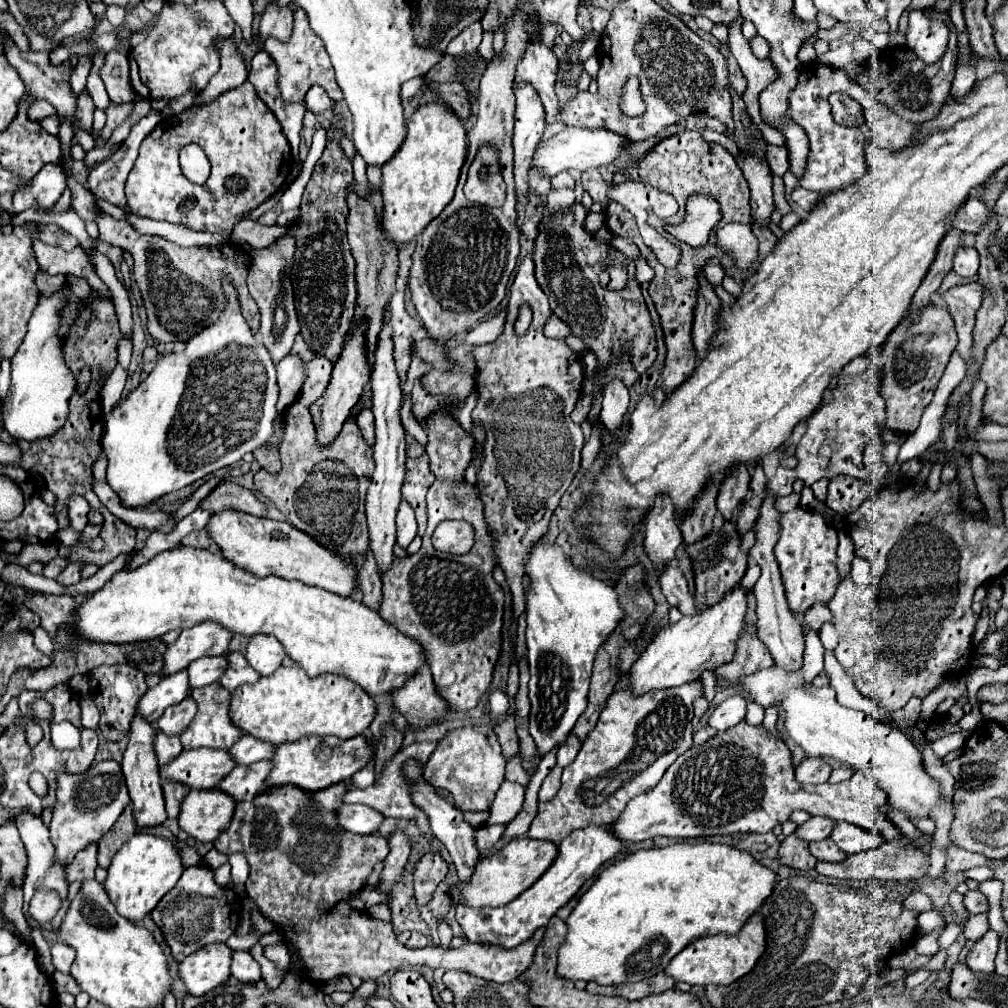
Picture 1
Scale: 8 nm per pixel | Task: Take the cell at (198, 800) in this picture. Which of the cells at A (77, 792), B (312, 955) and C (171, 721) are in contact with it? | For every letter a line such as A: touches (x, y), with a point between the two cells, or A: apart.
A: apart
B: touches (229, 825)
C: apart

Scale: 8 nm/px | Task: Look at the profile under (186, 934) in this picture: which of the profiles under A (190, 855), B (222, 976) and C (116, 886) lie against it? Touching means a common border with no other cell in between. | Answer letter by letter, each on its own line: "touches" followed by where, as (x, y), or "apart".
A: touches (193, 865)
B: touches (200, 948)
C: touches (168, 892)

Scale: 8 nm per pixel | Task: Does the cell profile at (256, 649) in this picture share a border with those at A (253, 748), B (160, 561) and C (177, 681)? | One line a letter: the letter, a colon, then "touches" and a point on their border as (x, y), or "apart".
A: apart
B: touches (274, 637)
C: apart

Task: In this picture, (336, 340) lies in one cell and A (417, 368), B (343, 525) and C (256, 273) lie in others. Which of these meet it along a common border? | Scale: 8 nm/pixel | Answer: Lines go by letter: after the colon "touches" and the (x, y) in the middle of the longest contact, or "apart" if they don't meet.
A: apart
B: touches (326, 357)
C: touches (290, 281)

